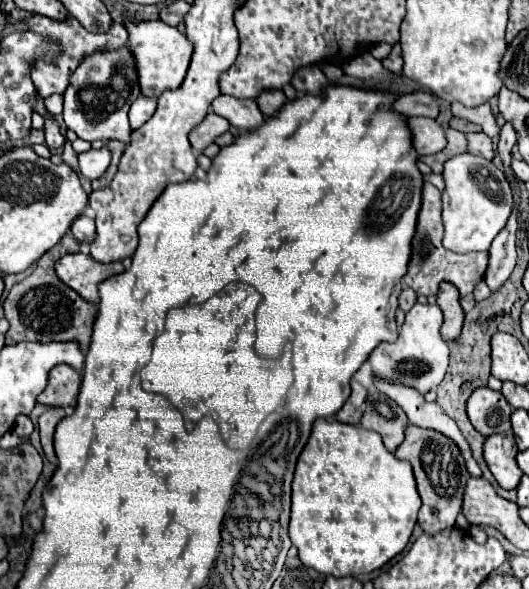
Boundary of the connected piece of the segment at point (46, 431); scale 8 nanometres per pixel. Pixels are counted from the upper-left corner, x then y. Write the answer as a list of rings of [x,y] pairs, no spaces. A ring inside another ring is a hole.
[[[50,407],[40,415],[40,441],[42,441],[44,455],[52,465],[56,465],[56,455],[54,455],[54,447],[52,447],[52,435],[54,435],[54,429],[56,429],[56,425],[58,425],[58,421],[62,417],[66,417],[66,413],[60,407]]]

